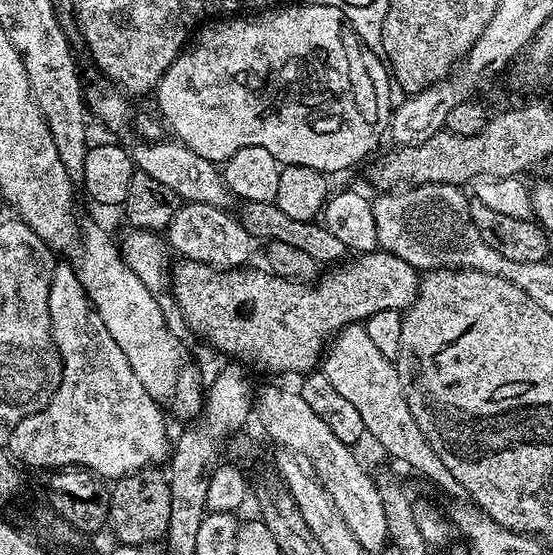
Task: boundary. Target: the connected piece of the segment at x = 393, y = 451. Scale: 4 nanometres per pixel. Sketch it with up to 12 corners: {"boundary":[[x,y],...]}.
{"boundary":[[363,324],[331,339],[322,372],[372,437],[450,497],[460,487],[422,436],[395,361]]}

